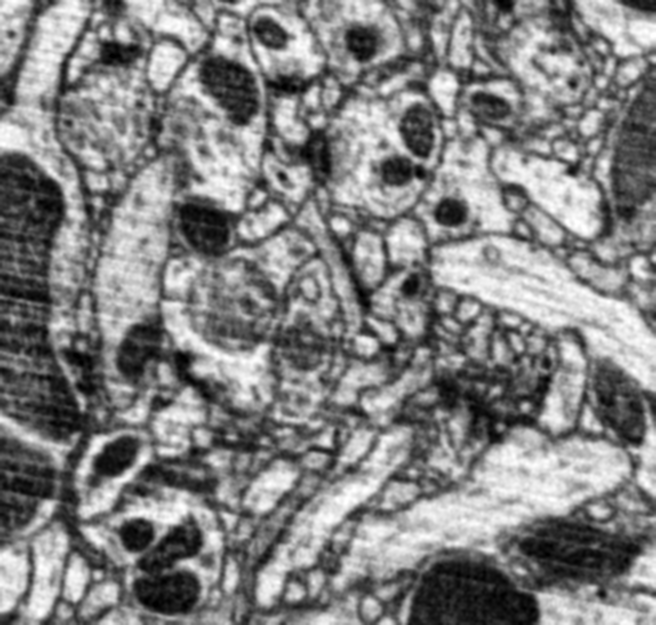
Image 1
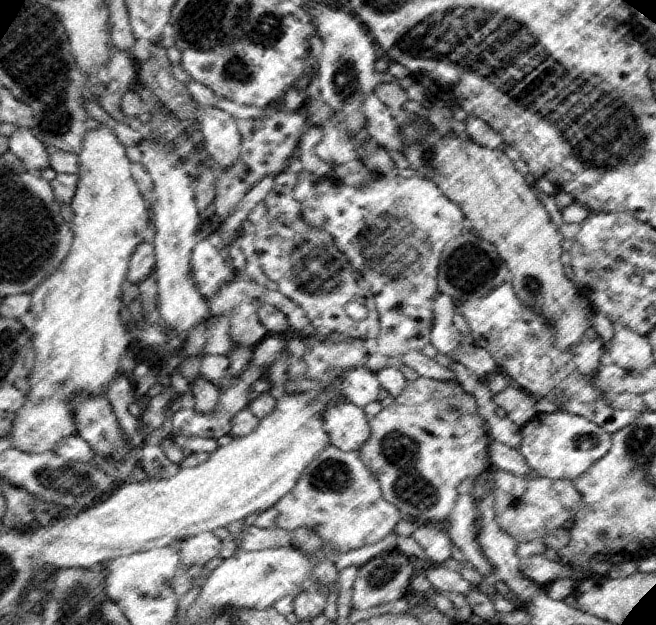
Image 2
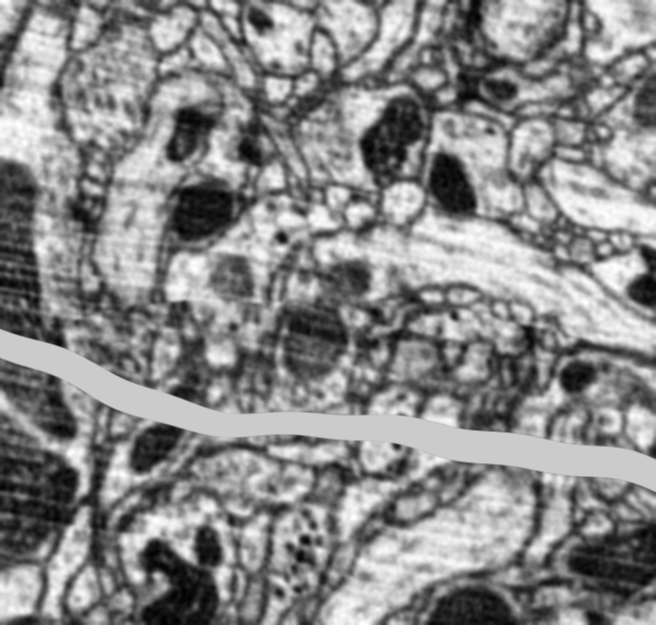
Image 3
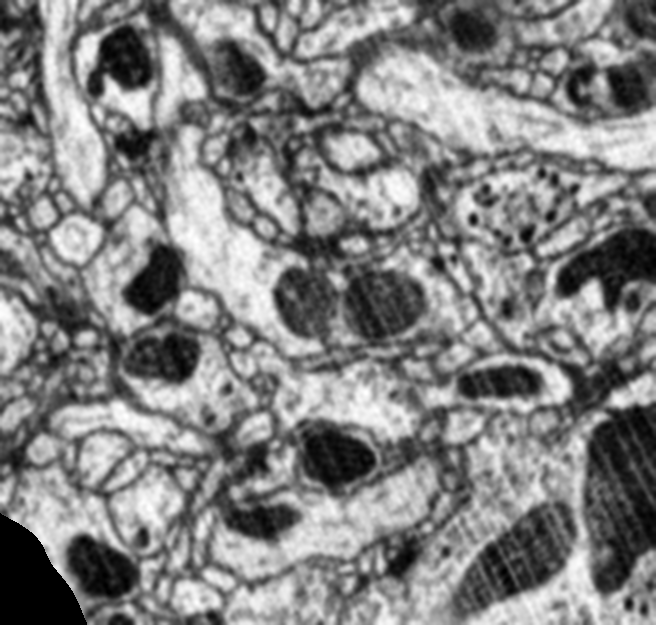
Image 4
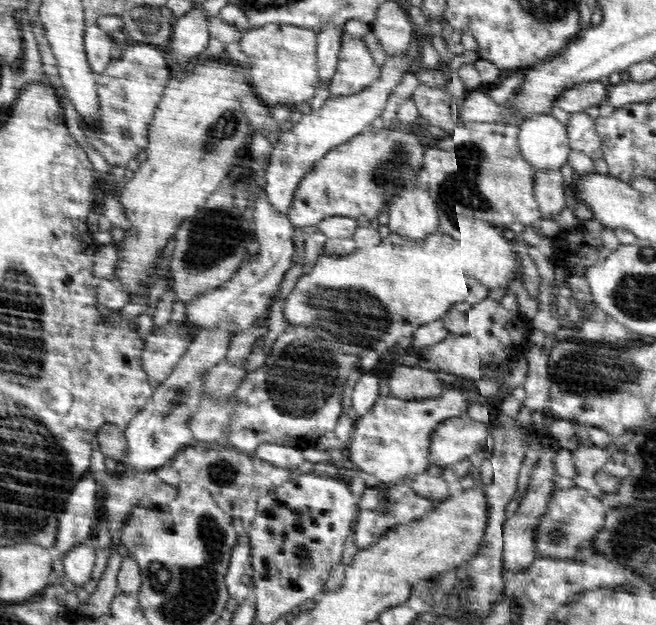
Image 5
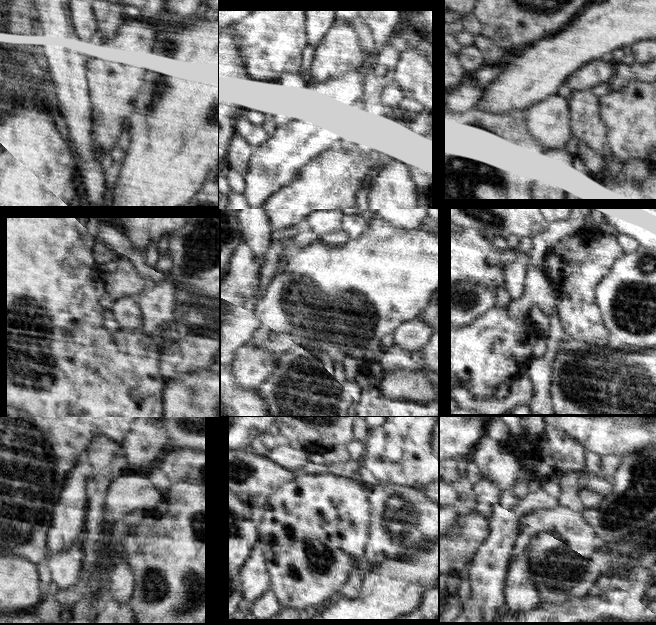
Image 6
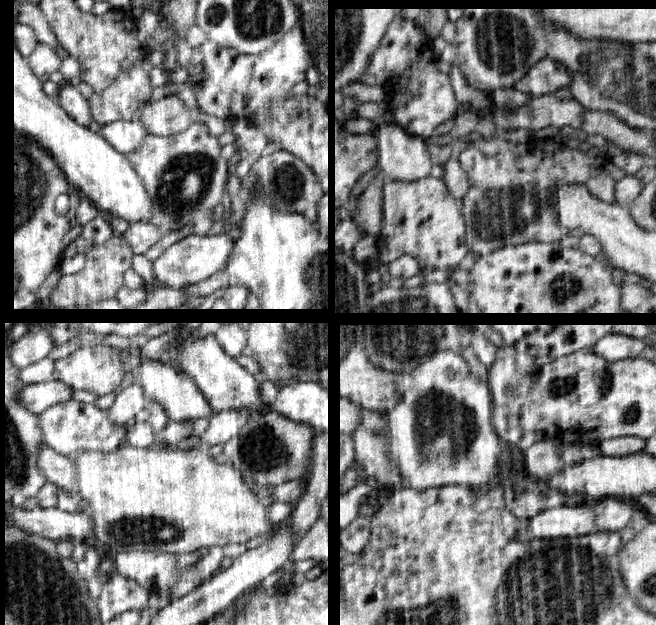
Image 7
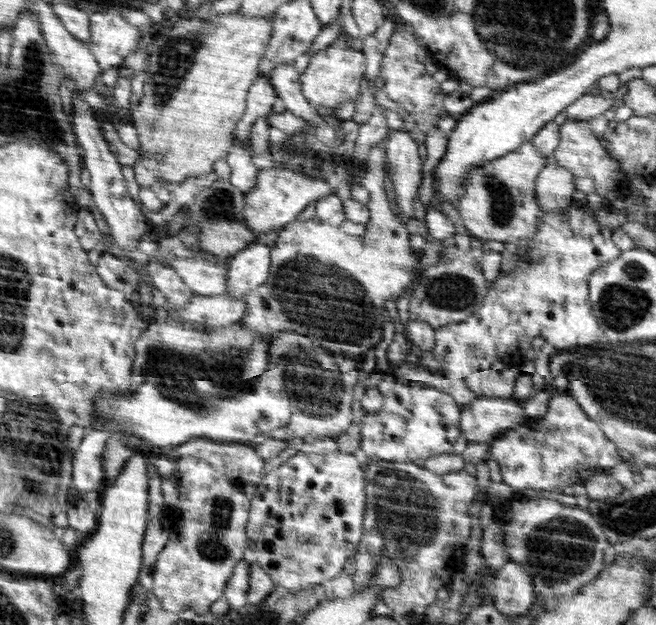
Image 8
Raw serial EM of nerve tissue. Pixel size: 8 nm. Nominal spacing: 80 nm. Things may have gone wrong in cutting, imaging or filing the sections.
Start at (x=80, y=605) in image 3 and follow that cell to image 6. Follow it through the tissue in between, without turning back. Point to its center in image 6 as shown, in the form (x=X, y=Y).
(x=66, y=567)

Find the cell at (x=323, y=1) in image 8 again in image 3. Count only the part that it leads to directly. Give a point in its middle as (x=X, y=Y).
(x=324, y=61)

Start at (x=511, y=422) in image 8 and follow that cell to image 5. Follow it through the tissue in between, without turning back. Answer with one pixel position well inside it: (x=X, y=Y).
(x=458, y=439)

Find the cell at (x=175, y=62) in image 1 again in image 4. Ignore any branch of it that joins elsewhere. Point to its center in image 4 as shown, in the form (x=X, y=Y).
(x=192, y=596)

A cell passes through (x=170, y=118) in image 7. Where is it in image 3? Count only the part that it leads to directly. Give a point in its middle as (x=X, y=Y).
(x=539, y=204)

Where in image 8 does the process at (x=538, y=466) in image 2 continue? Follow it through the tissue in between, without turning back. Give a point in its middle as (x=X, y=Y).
(x=296, y=28)

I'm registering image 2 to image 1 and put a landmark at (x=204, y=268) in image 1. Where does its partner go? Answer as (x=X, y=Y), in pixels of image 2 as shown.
(x=440, y=243)

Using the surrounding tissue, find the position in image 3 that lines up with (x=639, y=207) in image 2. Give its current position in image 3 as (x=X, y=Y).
(x=47, y=119)

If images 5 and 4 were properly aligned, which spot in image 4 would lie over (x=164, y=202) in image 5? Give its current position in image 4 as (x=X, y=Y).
(x=331, y=519)

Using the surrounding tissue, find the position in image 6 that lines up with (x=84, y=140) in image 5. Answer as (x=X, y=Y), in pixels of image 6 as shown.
(x=68, y=131)

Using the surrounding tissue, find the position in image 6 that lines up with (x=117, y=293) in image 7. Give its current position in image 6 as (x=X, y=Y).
(x=390, y=87)

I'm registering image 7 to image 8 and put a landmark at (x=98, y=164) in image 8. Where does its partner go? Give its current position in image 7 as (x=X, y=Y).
(x=246, y=574)

